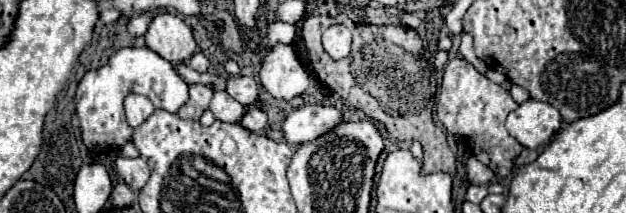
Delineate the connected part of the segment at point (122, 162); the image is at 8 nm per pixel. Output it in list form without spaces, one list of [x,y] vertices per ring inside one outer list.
[[[118,157],[116,159],[116,171],[126,181],[126,185],[130,185],[136,191],[140,191],[146,185],[148,177],[150,177],[150,167],[140,157],[136,157],[136,159]]]

